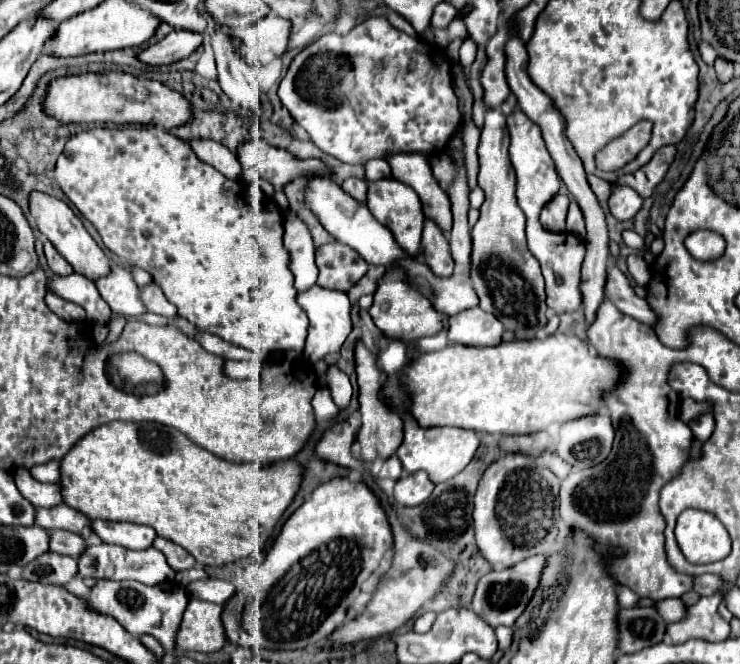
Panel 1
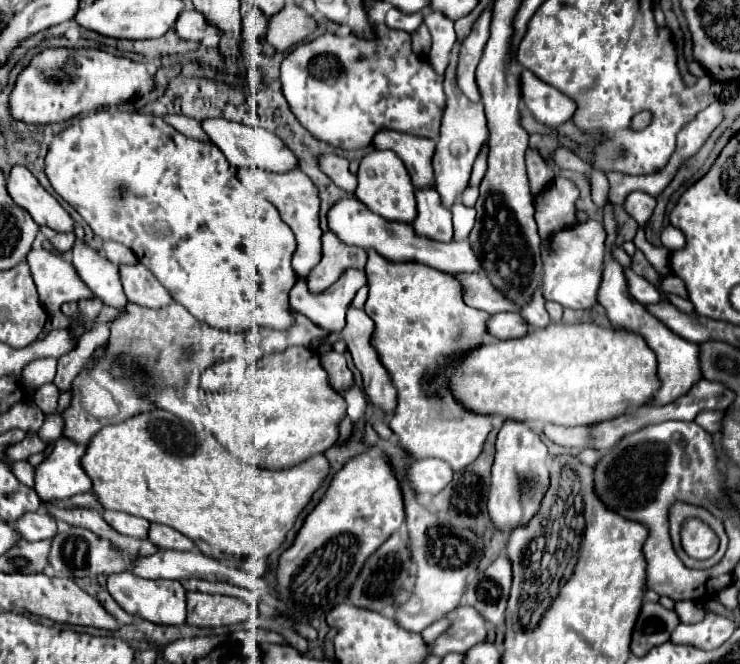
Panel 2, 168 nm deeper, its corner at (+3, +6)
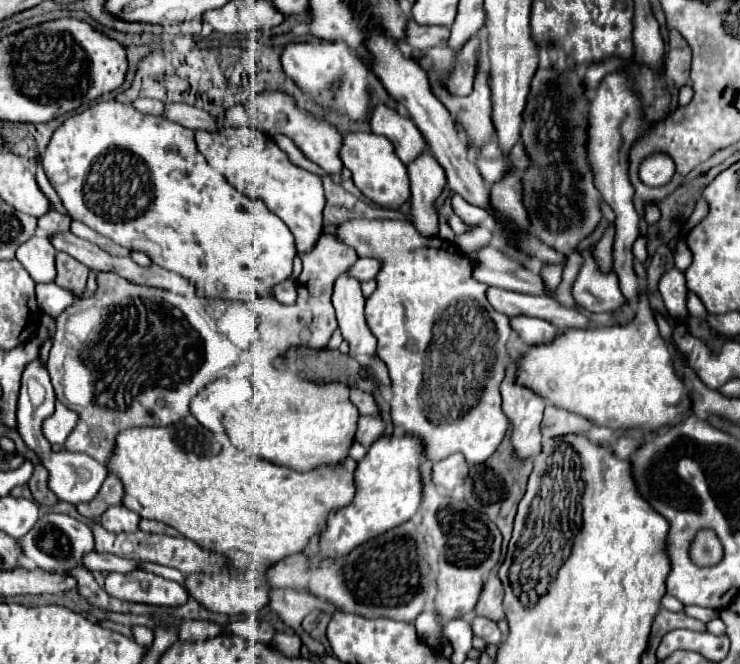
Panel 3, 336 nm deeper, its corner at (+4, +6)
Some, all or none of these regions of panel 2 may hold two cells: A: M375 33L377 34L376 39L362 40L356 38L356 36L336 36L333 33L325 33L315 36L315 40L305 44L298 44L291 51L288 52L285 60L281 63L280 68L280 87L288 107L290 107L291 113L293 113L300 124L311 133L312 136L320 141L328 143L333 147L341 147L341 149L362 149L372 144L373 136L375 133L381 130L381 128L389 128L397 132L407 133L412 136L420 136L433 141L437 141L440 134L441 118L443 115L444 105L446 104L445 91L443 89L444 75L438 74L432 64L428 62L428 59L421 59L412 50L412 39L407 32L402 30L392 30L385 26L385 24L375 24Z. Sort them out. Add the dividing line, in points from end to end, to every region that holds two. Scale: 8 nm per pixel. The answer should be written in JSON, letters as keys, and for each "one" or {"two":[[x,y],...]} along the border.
{"A":"one"}

